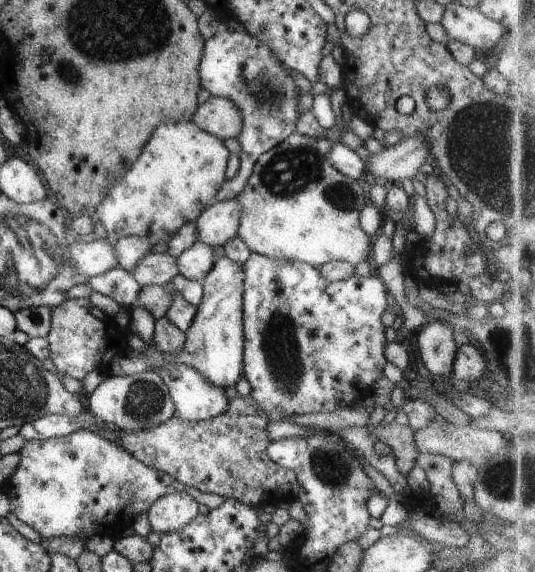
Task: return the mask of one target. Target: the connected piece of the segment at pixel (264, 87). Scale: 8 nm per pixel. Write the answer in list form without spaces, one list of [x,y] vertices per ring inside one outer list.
[[[223,27],[219,33],[210,40],[205,41],[203,57],[199,64],[198,74],[201,88],[209,91],[212,96],[226,97],[236,103],[236,107],[242,111],[242,133],[236,137],[240,143],[240,175],[244,179],[250,177],[254,171],[254,163],[258,161],[262,153],[277,147],[292,132],[296,131],[296,122],[299,114],[296,113],[296,86],[294,79],[288,74],[284,65],[270,52],[268,44],[249,35],[246,31],[230,30]]]

